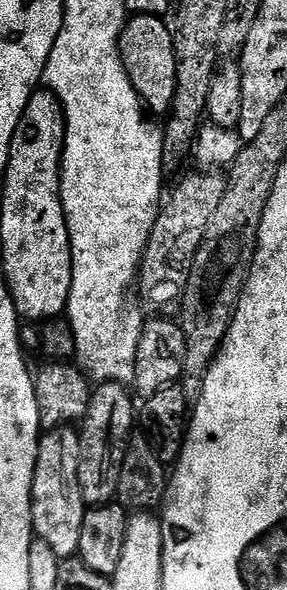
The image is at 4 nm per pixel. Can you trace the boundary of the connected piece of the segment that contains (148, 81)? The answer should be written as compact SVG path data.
M132 16L125 20L124 29L120 31L120 57L145 109L159 118L167 117L172 111L176 89L174 38L168 24L158 16Z

